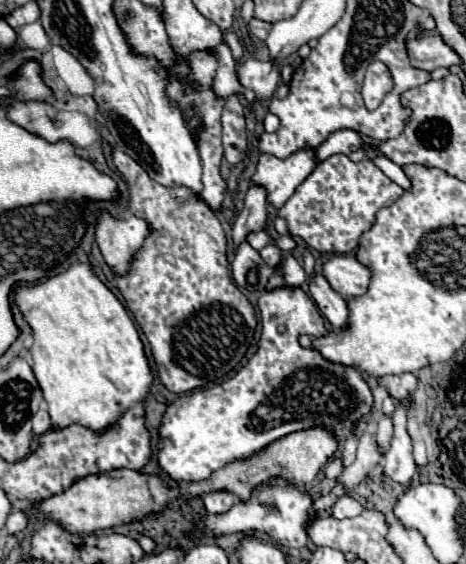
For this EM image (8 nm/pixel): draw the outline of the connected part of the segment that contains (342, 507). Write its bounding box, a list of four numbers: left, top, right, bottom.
[333,496,363,518]

